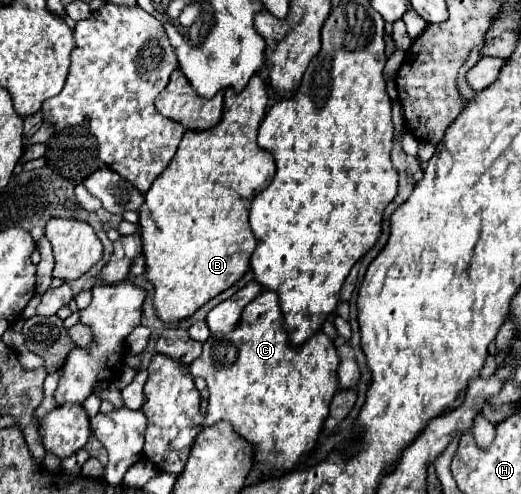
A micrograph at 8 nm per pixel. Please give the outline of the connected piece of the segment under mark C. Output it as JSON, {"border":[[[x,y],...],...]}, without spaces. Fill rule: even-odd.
{"border":[[[263,290],[251,302],[251,306],[243,310],[241,322],[233,332],[213,334],[203,344],[203,354],[189,366],[189,374],[203,376],[211,392],[205,424],[209,426],[221,420],[229,422],[233,430],[239,432],[239,436],[253,446],[255,468],[263,476],[271,476],[273,472],[293,470],[301,458],[307,458],[313,452],[323,422],[329,414],[329,402],[339,388],[337,366],[339,356],[335,352],[335,346],[323,332],[313,334],[303,346],[297,348],[287,342],[277,294],[271,290]]]}

